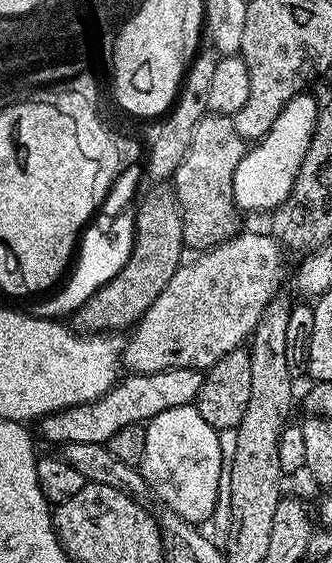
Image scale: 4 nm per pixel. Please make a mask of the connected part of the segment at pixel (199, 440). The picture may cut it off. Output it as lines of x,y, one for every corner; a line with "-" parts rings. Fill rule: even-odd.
195,405
170,408
149,418
144,426
146,452
142,473
149,491
157,494
182,520
204,524
212,517
218,500
218,478
222,473
222,450
218,431
199,415

